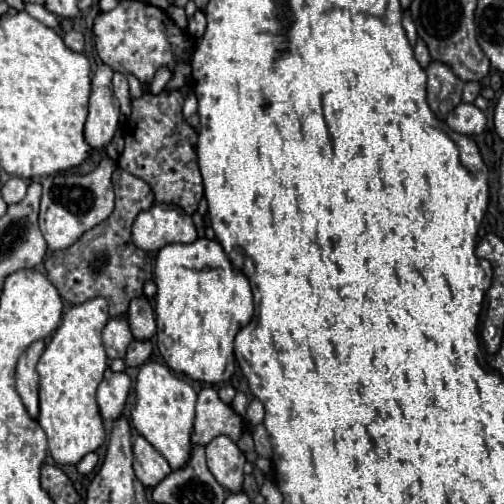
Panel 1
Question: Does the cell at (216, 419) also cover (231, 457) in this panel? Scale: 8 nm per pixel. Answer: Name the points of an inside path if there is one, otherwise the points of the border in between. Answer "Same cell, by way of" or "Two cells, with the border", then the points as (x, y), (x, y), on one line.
Two cells, with the border (206, 446), (213, 438), (220, 435), (227, 435), (233, 442), (237, 443)

